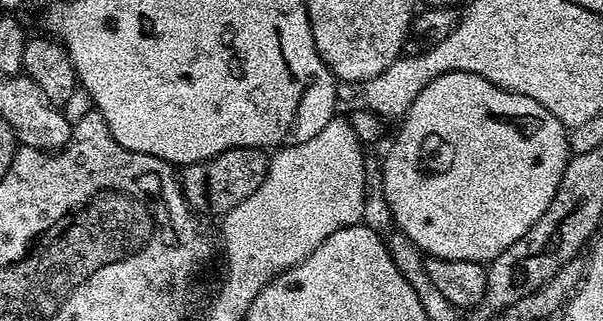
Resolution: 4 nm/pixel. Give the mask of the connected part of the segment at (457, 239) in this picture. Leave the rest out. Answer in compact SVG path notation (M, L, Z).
M450 72L429 82L421 94L407 111L406 119L402 121L403 129L399 137L391 144L387 157L383 160L383 200L395 219L394 227L407 236L419 248L420 252L437 260L477 260L490 262L496 260L502 252L509 250L513 242L517 242L545 214L549 202L553 202L553 194L557 194L557 186L561 182L561 174L569 159L567 152L568 129L541 102L533 102L533 98L525 98L525 94L507 92L488 80L468 72Z

